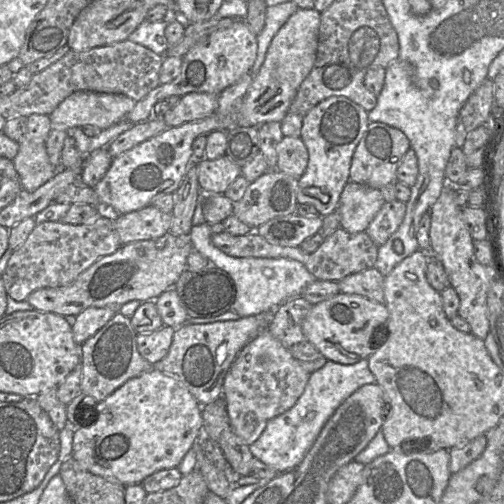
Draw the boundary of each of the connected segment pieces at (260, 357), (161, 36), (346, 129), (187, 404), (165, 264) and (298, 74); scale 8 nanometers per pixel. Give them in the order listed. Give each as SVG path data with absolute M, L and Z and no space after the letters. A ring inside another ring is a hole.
M261 330L237 354L223 383L222 398L233 433L251 446L269 420L291 409L309 380L307 373L267 330Z
M168 9L162 21L149 22L144 20L128 37L131 42L140 44L158 55L164 55L168 48L165 37L165 29L169 22L178 19L179 14L176 9Z
M343 96L327 98L306 114L300 138L308 150L309 161L305 172L298 179L296 197L298 205L312 205L321 217L328 216L338 210L341 193L350 181L350 167L355 148L369 123L368 112ZM308 187L318 187L323 193L329 194L329 202L323 204L319 199L307 196L304 190Z
M156 367L133 377L96 406L96 422L76 429L72 457L89 472L124 486L141 484L153 473L177 467L199 439L203 439L202 405L174 375Z
M169 232L160 238L124 244L113 254L97 260L72 283L38 289L26 301L38 311L62 316L77 316L89 307L120 308L132 300L155 301L163 292L174 288L182 272L187 269L187 258L192 250L190 234L174 236Z
M314 8L298 9L292 14L287 22L281 27L278 33L272 39L263 64L258 73L253 78L249 86L239 112L238 126L257 127L266 122L279 122L286 116L291 103L293 102L299 86L308 76L313 68L316 59L318 46L318 31L320 27L321 14Z

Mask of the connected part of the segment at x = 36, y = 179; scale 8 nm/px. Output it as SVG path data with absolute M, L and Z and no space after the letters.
M25 139L19 144L19 150L13 159L21 187L35 191L57 173L47 154L45 139Z

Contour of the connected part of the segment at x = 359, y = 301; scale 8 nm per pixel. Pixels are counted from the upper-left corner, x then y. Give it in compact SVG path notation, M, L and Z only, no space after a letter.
M338 293L333 297L330 297L327 300L324 300L318 304L315 304L312 306L311 310L308 312L306 315L305 319L302 322L302 332L305 336L305 338L328 360L331 362L335 362L338 364L342 365L353 365L358 363L359 361L366 359L378 348L380 348L387 340L387 335L386 338L378 345L372 346L371 345L371 337L374 334L375 330L377 327L386 324L387 320L389 317L389 312L384 304L379 304L377 302L374 302L372 300L369 300L365 297L362 297L360 295L355 295L355 294L343 294L343 293Z

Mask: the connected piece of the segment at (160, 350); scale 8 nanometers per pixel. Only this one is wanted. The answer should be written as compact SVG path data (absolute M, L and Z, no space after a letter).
M163 326L158 330L137 334L140 355L152 365L159 363L169 352L176 328Z

